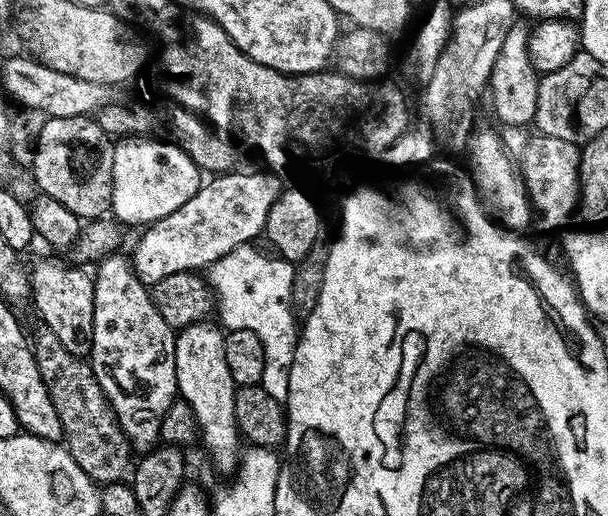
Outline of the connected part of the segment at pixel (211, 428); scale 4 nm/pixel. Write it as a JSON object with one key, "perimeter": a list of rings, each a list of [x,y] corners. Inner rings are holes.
{"perimeter":[[[209,323],[192,324],[176,333],[175,378],[180,399],[188,402],[197,419],[200,443],[209,447],[219,471],[232,473],[239,464],[239,452],[236,452],[239,433],[235,422],[237,388],[223,354],[225,332],[216,323]]]}

